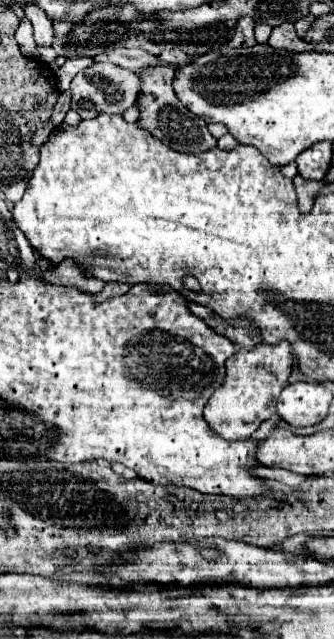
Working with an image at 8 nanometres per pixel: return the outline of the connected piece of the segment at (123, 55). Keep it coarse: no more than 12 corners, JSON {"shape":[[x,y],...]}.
{"shape":[[112,49],[94,61],[118,63],[134,73],[166,65],[142,49]]}

